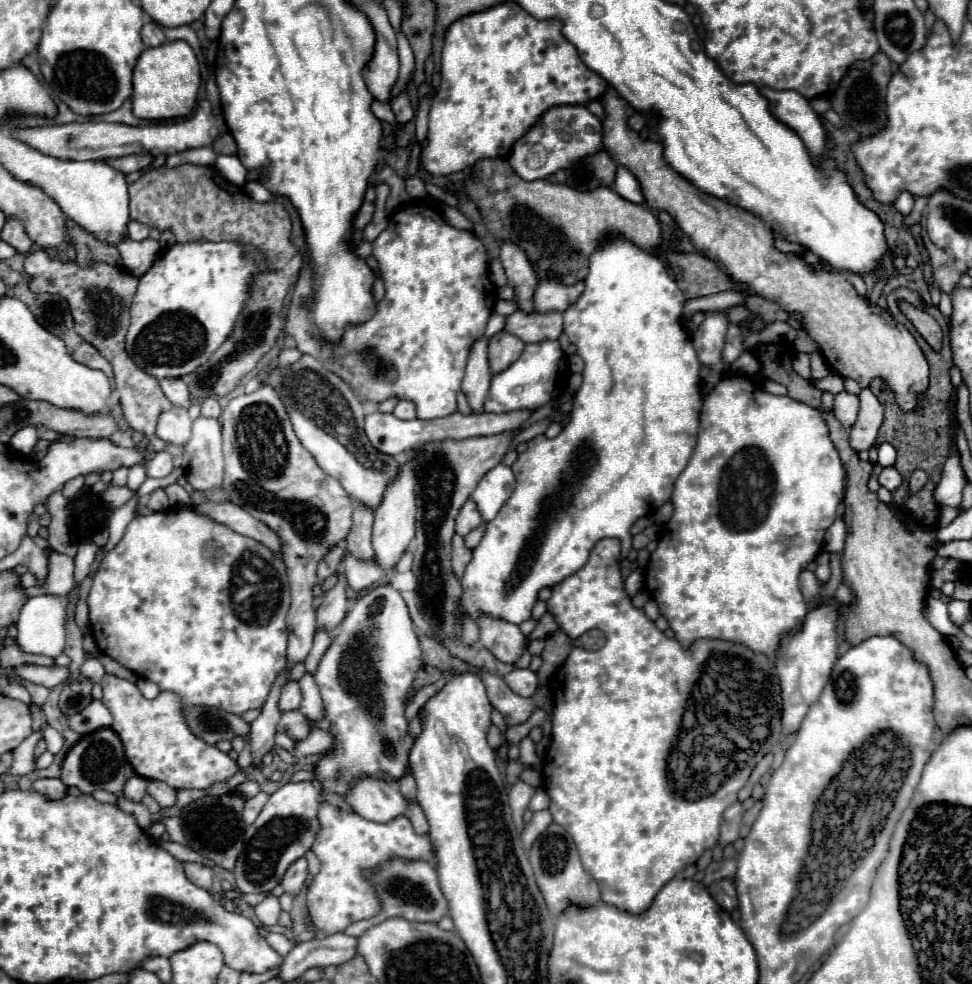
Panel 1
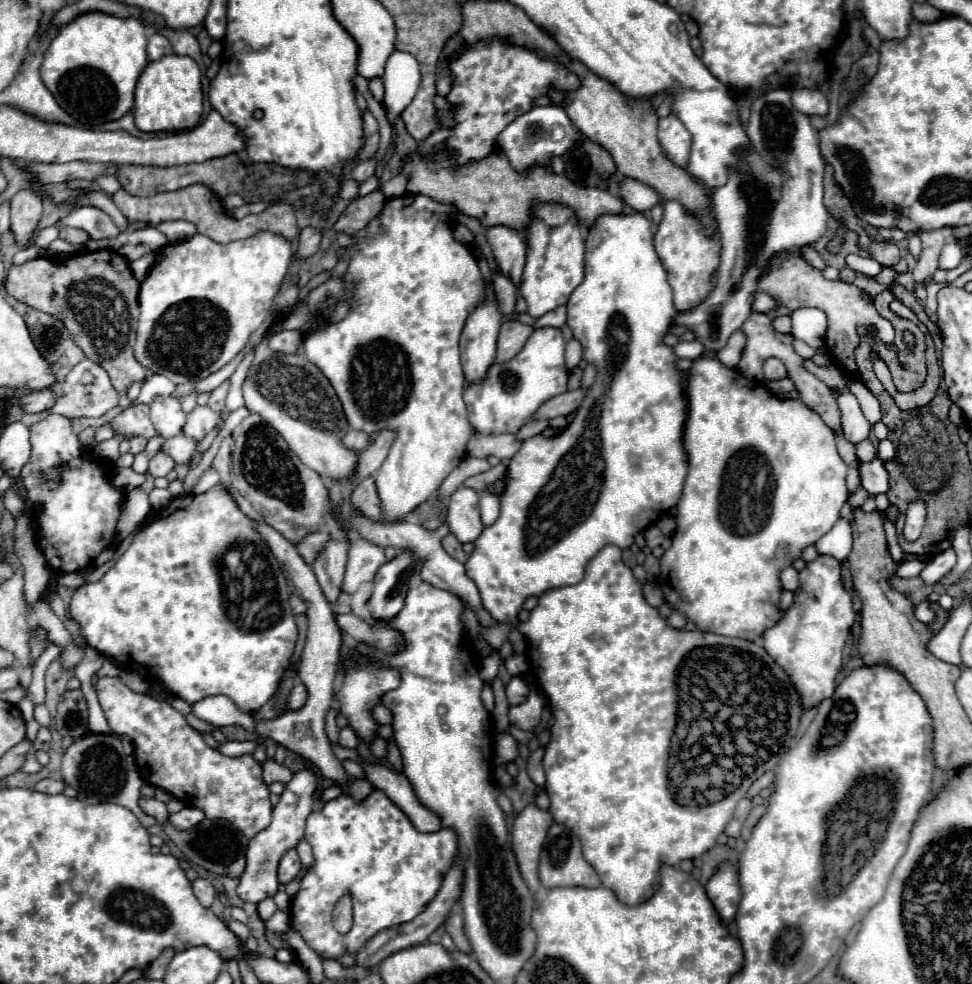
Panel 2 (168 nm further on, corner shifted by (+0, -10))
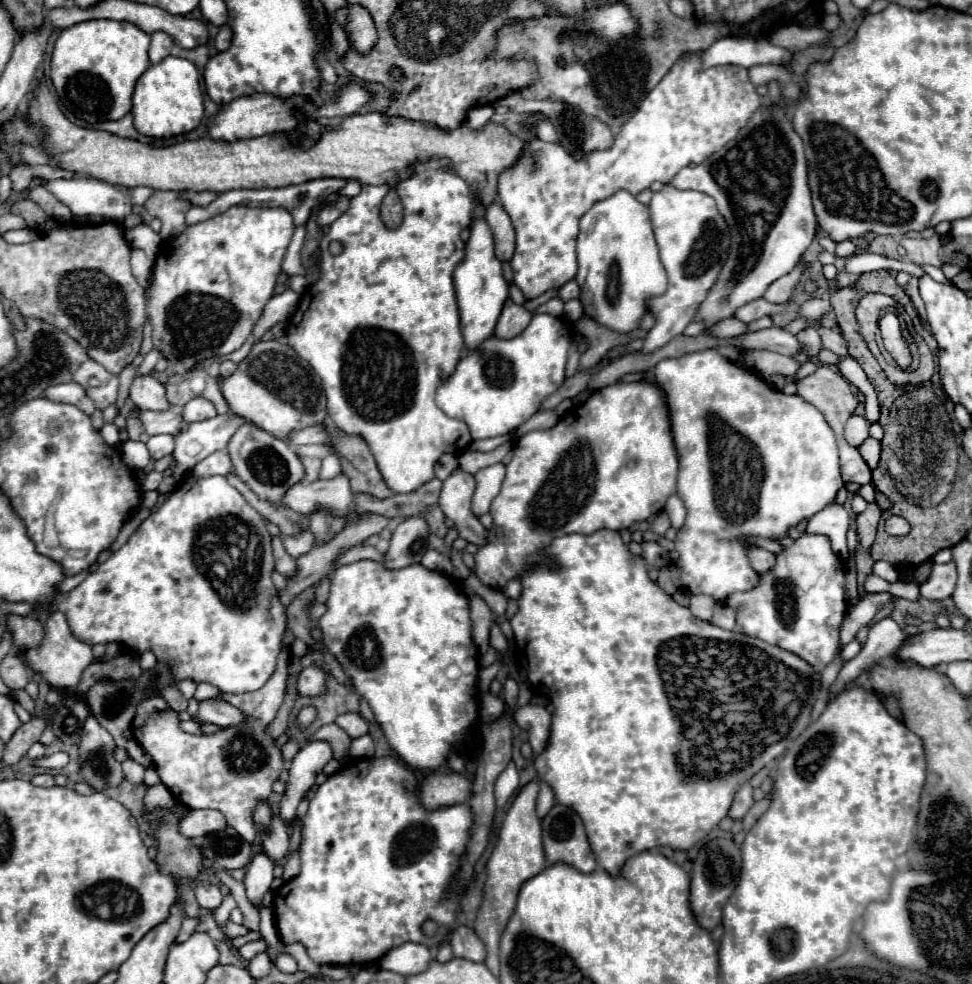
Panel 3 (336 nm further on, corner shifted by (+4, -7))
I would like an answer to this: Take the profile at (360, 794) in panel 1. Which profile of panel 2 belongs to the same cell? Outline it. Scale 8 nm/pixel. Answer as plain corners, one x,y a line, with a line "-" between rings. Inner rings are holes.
255,522
255,528
259,532
259,536
269,544
273,556
277,558
277,562
281,564
285,578
289,582
289,586
293,588
293,592
305,600
307,604
307,618
309,618
309,632
307,632
307,644
305,650
301,654
301,664
299,664
299,680
305,684
307,688
307,702
303,708
299,710
287,710
281,716
273,718
273,720
265,720
257,726
257,732
261,736
273,738
275,742
283,744
287,750
295,752
297,756
303,756
305,760
313,762
323,778
329,778
335,782
335,786
339,786
343,790
343,794
351,796
353,800
361,802
365,800
365,796
369,796
373,792
373,786
369,784
369,780
359,780
353,778
351,774
347,774
347,770
343,768
343,764
335,758
333,750
331,750
331,742
325,734
325,712
331,706
333,700
333,684
335,684
335,676
339,670
339,646
341,646
341,628
335,620
335,614
331,610
331,604
325,600
321,586
317,584
317,578
313,576
313,570
303,562
301,554
297,552
297,548
285,540
275,528
267,526
265,522

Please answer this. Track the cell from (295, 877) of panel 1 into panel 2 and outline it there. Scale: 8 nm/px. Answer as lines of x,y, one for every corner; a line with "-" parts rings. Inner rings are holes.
289,850
281,862
279,862
279,882
281,884
289,884
291,880
295,880
301,874
301,862
297,856
297,850

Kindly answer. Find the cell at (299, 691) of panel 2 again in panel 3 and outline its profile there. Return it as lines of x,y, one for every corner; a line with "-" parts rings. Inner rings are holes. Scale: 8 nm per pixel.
313,663
309,667
305,667
301,673
299,673
299,695
307,695
307,697
317,697
317,695
323,695
327,691
327,679
329,679
329,673

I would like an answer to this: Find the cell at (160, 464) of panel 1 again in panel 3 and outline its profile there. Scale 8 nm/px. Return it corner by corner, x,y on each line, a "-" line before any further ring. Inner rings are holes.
153,435
147,441
147,449
153,459
161,459
161,457
173,453
173,445
175,445
173,435

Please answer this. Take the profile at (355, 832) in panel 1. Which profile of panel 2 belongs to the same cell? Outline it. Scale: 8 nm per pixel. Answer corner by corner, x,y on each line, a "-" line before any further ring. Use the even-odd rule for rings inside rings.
373,790
363,802
355,802
345,794
329,800
319,812
311,812
307,818
305,840
313,848
315,868
301,878
301,890
291,902
291,924
317,954
329,958
339,958
343,950
357,952
365,940
373,938
377,932
409,922
413,916
421,914
441,888
445,872
451,868
457,852
457,836
453,830
441,828
431,834
417,832
409,818
381,790
-
347,894
353,902
353,926
347,934
339,934
331,924
331,914
335,904

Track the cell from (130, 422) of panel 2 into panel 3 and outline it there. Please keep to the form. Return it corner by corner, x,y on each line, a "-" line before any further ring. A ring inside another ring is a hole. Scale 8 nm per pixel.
167,409
167,411
141,411
139,413
143,427
147,431
147,435
159,435
159,433
169,433
169,435
177,435
181,433
181,429
185,429
185,421
181,417
181,413
177,413
175,409

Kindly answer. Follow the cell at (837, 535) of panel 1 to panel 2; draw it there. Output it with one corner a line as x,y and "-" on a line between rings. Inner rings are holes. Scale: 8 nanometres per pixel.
841,518
825,536
821,536
815,544
819,554
833,556
835,560
843,562
851,552
851,524

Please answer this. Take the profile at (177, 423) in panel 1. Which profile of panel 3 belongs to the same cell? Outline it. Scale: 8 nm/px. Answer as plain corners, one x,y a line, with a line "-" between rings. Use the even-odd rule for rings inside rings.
135,375
129,389
129,397
139,409
169,409
169,401
165,399
165,387
153,375

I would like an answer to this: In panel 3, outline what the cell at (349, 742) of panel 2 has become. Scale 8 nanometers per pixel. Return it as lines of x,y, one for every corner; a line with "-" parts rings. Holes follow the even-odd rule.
345,713
345,715
339,715
337,721
335,721
341,729
345,729
353,739
355,737
361,737
369,731
369,725
367,721
361,717
361,715
355,715
355,713

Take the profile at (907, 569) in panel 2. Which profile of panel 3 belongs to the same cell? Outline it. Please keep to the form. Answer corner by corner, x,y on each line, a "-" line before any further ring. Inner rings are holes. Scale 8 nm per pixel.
877,561
873,565
873,573
879,575
881,579
889,581
889,583
895,583
895,567
891,563
887,563
887,561

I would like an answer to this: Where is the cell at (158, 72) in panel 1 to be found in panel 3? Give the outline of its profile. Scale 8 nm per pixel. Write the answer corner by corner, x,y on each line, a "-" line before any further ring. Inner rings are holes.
165,57
161,63
151,65
135,85
131,113
135,129
141,135
155,139
175,137
197,129
205,113
197,67
191,61
179,57

